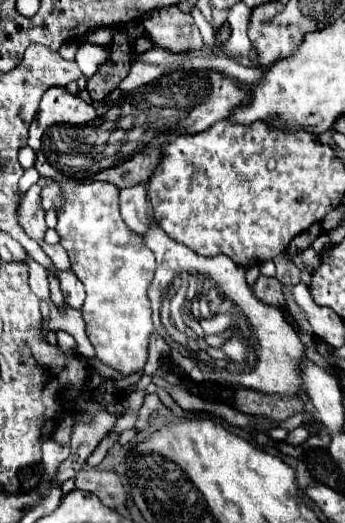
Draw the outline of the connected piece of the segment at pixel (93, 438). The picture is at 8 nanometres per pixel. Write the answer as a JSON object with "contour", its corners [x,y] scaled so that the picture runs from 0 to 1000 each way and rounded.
{"contour":[[[281,790],[258,809],[223,809],[212,816],[206,832],[206,870],[183,881],[183,893],[171,893],[171,924],[212,916],[223,901],[241,897],[252,874],[275,862],[287,843],[322,824],[339,803],[357,797],[322,790]]]}

